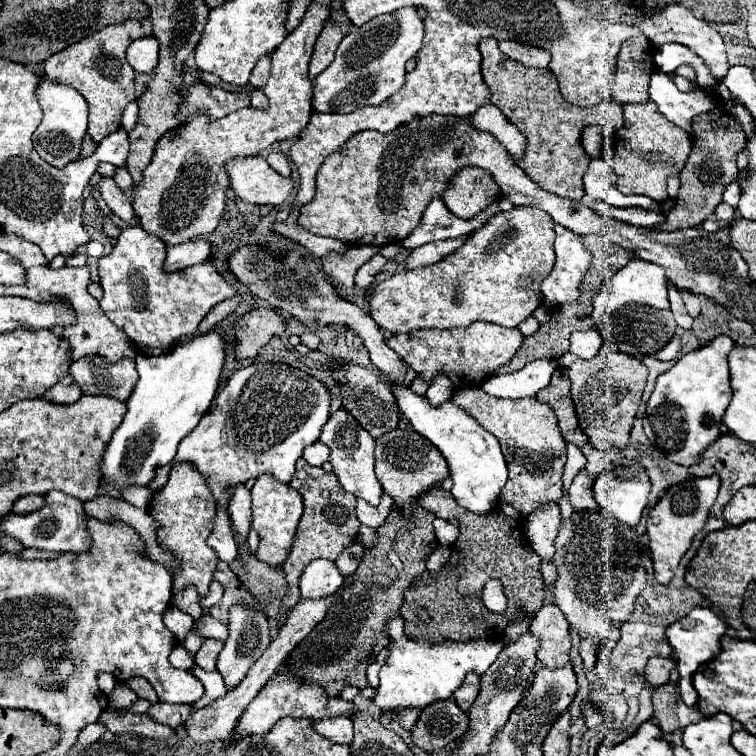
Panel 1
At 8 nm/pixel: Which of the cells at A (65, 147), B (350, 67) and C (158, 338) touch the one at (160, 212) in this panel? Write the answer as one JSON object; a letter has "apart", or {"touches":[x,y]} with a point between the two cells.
{"A":"apart","B":{"touches":[311,97]},"C":{"touches":[153,235]}}

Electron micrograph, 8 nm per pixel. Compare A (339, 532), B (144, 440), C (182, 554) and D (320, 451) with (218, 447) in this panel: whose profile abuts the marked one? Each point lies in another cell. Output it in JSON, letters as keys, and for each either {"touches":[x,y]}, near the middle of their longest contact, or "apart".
{"A":{"touches":[295,469]},"B":{"touches":[184,437]},"C":{"touches":[211,494]},"D":{"touches":[308,445]}}

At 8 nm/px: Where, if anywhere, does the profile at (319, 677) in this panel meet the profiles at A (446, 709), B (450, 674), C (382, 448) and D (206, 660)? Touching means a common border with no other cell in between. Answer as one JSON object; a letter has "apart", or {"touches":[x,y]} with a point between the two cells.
{"A":"apart","B":{"touches":[385,627]},"C":{"touches":[406,512]},"D":"apart"}

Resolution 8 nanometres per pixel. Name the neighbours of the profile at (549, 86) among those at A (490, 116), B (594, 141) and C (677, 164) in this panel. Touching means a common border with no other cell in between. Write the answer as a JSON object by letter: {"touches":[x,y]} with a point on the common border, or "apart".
{"A":{"touches":[514,125]},"B":{"touches":[581,139]},"C":{"touches":[622,117]}}

